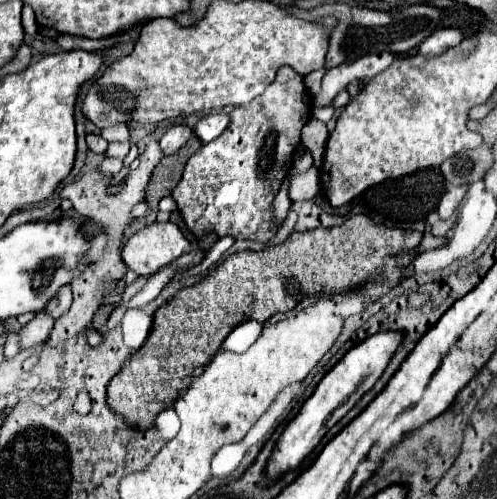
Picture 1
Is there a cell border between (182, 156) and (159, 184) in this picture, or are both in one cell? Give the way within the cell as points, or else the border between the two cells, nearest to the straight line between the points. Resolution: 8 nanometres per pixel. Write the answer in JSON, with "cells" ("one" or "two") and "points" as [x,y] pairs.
{"cells":"one","points":[[168,170]]}

